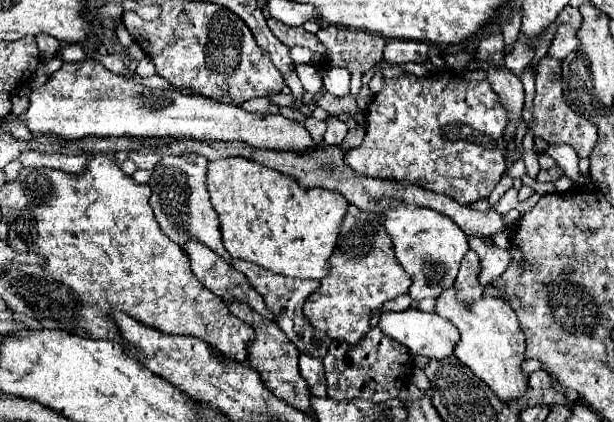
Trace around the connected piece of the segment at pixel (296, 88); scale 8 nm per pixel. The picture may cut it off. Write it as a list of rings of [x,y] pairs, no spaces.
[[[289,69],[285,75],[283,75],[283,79],[285,79],[285,85],[293,91],[293,95],[297,97],[297,105],[301,105],[301,93],[303,93],[303,85],[301,85],[301,81],[299,81],[299,77],[297,77],[297,69]]]

